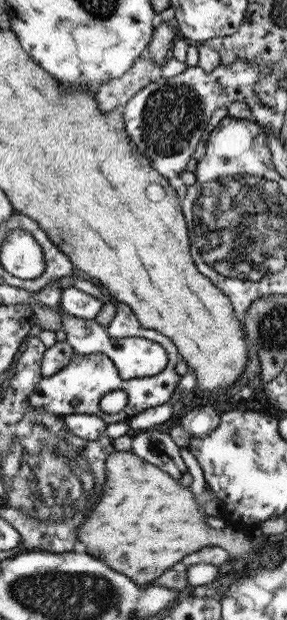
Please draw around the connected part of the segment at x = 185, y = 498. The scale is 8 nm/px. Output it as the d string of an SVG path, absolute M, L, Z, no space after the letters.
M113 452L106 459L106 480L103 484L101 499L95 503L87 519L77 531L79 541L85 545L85 551L103 563L107 563L111 569L124 573L130 577L138 586L146 586L152 583L165 571L171 569L175 563L179 563L190 553L207 546L217 545L228 551L228 555L236 557L245 563L253 563L259 566L257 561L258 549L243 534L242 530L211 529L206 524L207 515L202 502L194 495L189 487L181 485L175 478L156 465L141 459L137 454L131 452Z

